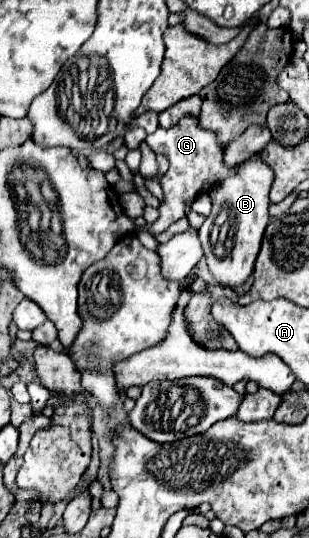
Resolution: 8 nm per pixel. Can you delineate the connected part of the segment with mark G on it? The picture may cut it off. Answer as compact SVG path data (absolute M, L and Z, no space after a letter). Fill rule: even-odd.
M184 115L180 119L178 125L162 129L158 127L152 135L146 137L146 143L152 147L154 153L162 153L170 167L164 175L164 179L160 179L162 189L164 189L164 201L158 207L160 217L154 223L146 223L144 227L136 227L136 231L148 231L152 235L158 235L162 231L166 231L174 221L182 219L186 213L184 209L202 193L210 193L212 189L216 189L228 175L236 173L236 169L240 165L226 165L224 163L224 147L218 143L218 135L212 129L204 129L198 121L198 117L194 119L192 115Z

